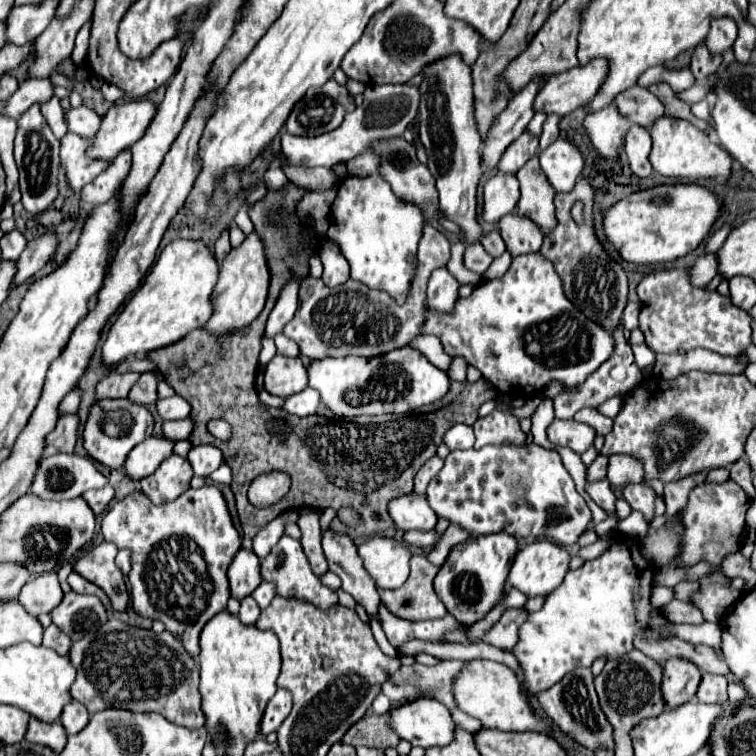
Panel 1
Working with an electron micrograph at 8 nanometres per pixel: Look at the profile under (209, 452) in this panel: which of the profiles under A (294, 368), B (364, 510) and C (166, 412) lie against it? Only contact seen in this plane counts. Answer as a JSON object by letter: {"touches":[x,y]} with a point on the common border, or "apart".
{"A":"apart","B":{"touches":[212,445]},"C":"apart"}

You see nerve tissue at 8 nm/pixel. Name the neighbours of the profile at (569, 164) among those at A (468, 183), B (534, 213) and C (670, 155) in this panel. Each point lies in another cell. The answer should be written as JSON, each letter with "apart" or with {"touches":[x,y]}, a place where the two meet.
{"A":"apart","B":{"touches":[545,174]},"C":"apart"}

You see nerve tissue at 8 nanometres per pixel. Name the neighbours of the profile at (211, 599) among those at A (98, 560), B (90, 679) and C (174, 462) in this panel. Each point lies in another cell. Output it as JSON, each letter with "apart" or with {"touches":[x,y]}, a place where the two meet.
{"A":{"touches":[128,590]},"B":{"touches":[181,644]},"C":{"touches":[163,502]}}

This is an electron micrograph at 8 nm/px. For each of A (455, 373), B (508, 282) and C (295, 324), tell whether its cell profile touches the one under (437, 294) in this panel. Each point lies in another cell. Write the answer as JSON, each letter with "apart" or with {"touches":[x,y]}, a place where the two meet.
{"A":"apart","B":{"touches":[448,313]},"C":{"touches":[427,286]}}

